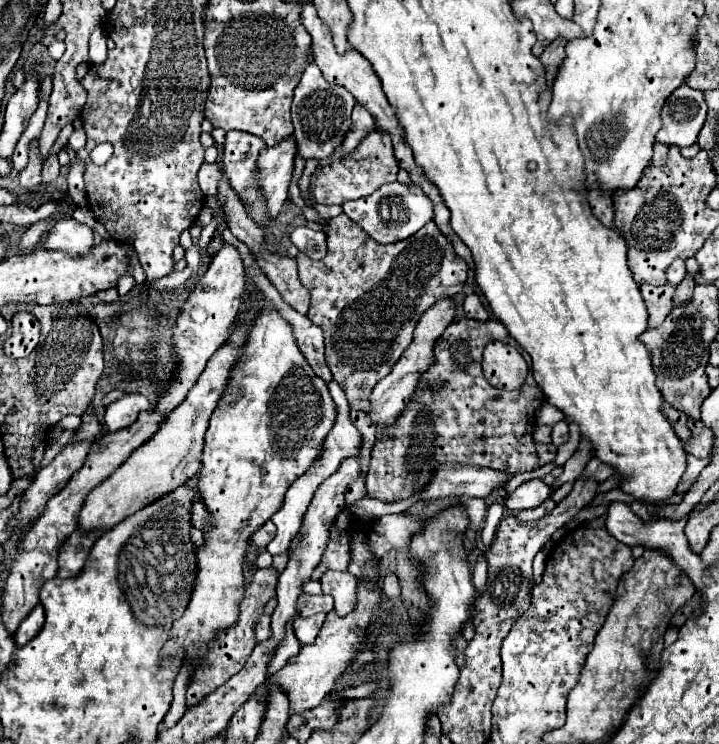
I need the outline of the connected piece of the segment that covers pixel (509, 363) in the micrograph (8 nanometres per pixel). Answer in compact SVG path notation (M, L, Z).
M493 341L483 353L483 375L499 389L519 389L527 377L527 363L515 347Z

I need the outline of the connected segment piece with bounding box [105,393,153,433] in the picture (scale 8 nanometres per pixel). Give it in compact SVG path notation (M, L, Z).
M131 393L121 397L119 401L111 403L105 411L105 427L109 433L115 433L119 429L129 427L131 423L137 421L137 415L141 411L153 411L153 405L149 403L147 397L139 393Z

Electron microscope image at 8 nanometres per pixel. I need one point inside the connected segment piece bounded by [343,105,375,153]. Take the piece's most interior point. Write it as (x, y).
(362, 122)

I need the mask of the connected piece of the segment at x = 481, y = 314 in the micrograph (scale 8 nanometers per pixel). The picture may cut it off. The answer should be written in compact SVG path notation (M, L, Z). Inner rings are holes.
M477 295L465 297L463 309L465 309L465 315L467 315L469 319L477 319L477 321L487 321L487 319L489 319L489 313L485 311L485 307L481 305L481 301L479 301Z

